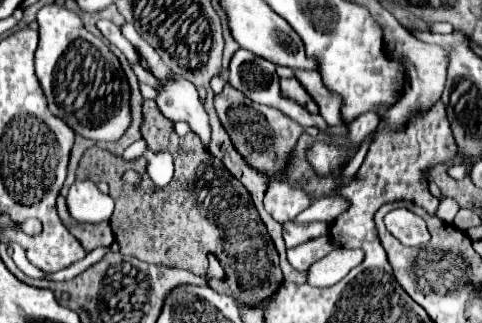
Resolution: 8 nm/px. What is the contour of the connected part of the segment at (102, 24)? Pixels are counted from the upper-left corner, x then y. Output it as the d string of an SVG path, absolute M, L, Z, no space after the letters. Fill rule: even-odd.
M99 20L99 22L97 22L97 28L103 32L103 36L105 36L111 44L115 44L115 46L129 58L129 62L141 66L141 56L139 56L139 52L137 52L135 46L121 34L119 26L115 26L115 24L109 22L109 20Z

